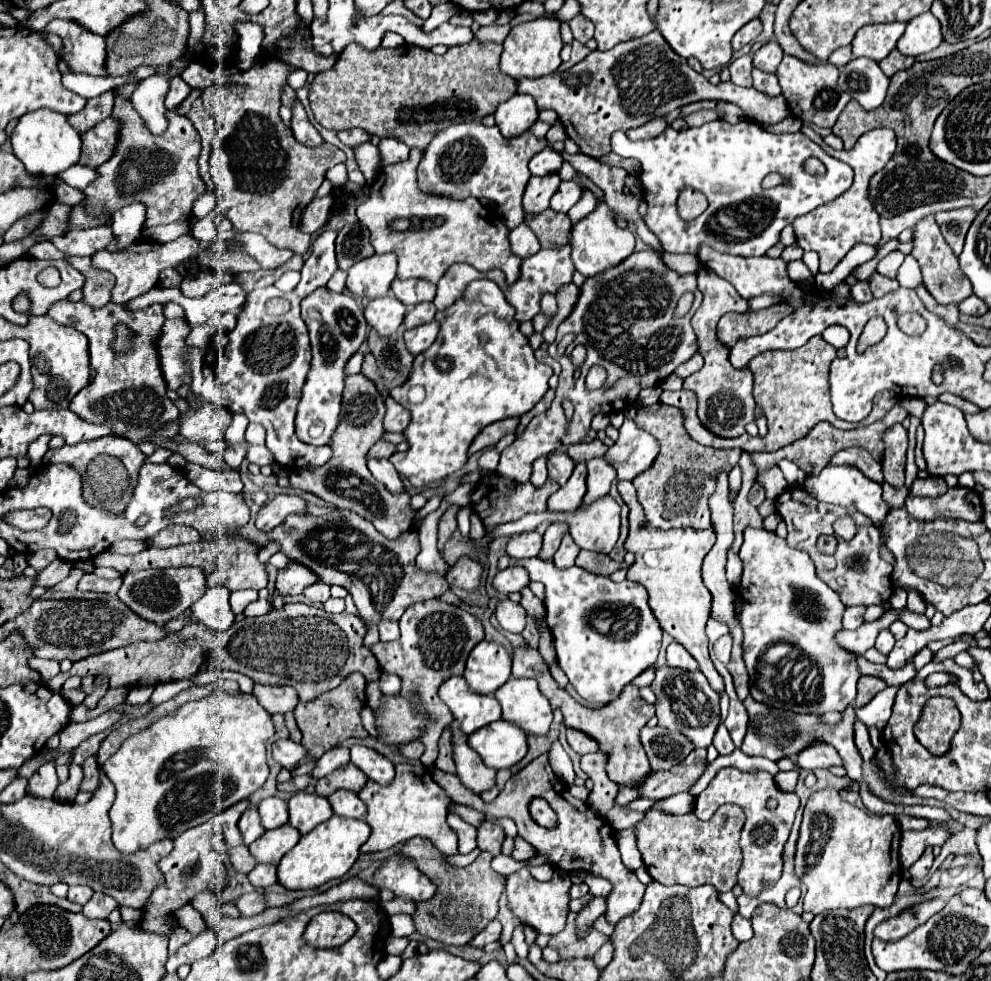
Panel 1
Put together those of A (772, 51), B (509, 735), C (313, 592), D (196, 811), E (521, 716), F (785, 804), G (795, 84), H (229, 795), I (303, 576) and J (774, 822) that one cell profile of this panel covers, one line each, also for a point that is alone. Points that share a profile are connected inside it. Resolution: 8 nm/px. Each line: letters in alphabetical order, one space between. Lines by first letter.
A
B
C
D H
E
F J
G
I

